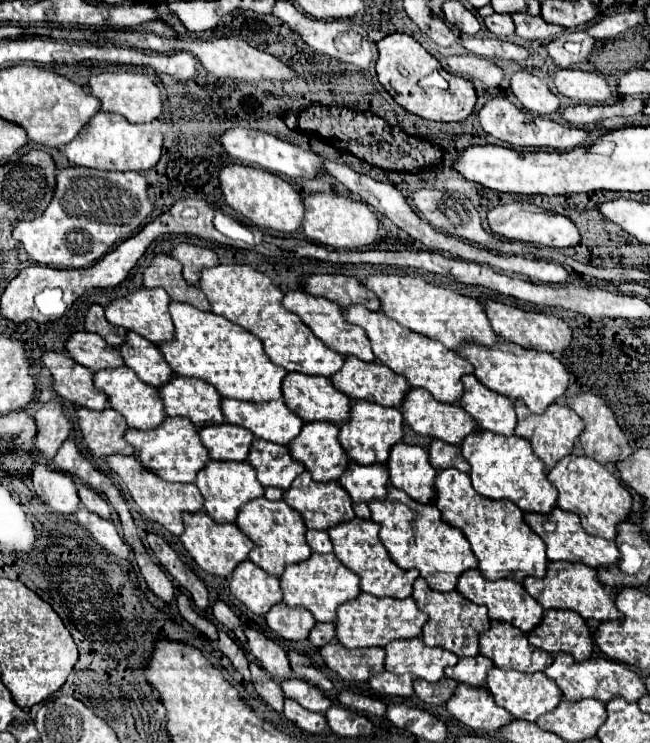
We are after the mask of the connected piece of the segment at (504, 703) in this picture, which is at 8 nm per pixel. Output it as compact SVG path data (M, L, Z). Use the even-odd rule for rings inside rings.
M494 667L488 675L488 689L500 707L510 711L516 719L524 719L532 723L540 715L556 709L562 699L562 691L558 689L558 685L552 679L548 679L544 673L520 673L520 671L506 671Z

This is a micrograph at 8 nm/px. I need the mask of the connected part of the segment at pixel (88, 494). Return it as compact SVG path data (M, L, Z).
M78 485L78 497L80 497L80 501L90 509L90 511L94 511L94 513L98 513L100 517L110 517L110 507L108 507L108 503L102 499L102 495L98 495L94 489L90 489L88 485Z

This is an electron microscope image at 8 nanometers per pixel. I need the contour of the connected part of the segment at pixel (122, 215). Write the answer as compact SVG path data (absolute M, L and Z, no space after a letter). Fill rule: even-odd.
M66 167L56 175L56 191L46 211L30 221L20 221L12 235L18 239L26 253L40 265L56 269L84 269L98 263L118 243L132 237L140 227L146 225L148 215L154 211L154 203L148 199L148 181L142 173L108 173L88 167Z

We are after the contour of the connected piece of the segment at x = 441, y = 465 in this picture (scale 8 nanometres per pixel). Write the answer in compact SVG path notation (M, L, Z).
M434 439L428 453L430 453L430 463L432 463L432 467L436 467L438 471L448 469L448 467L454 467L454 469L464 471L464 473L470 471L470 465L468 465L468 461L462 457L462 451L460 451L458 445L450 445L450 443L444 443L444 441L440 441L440 439Z

